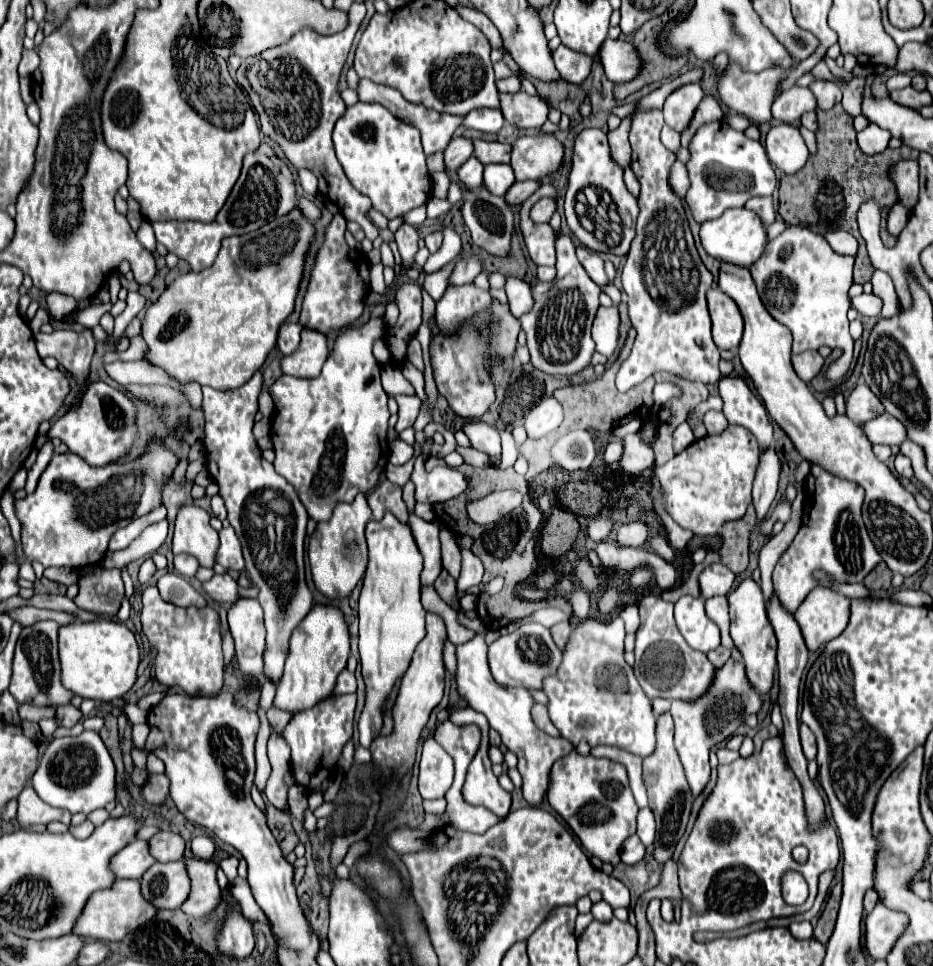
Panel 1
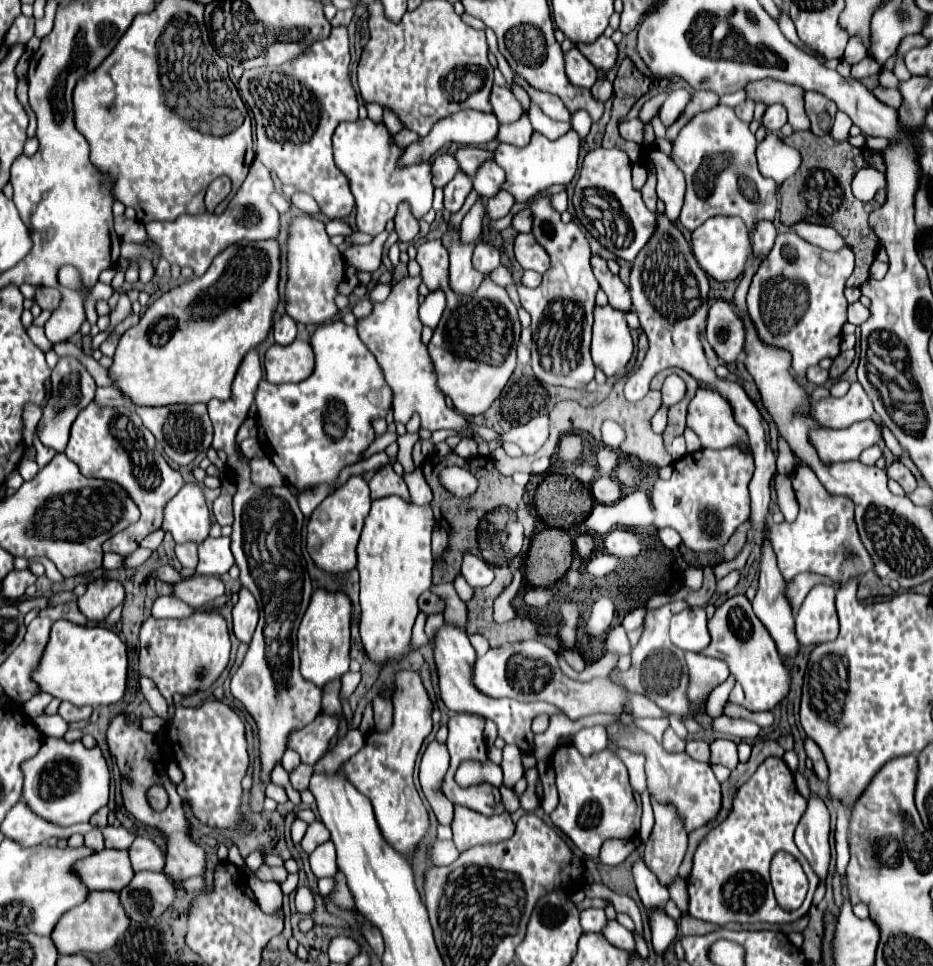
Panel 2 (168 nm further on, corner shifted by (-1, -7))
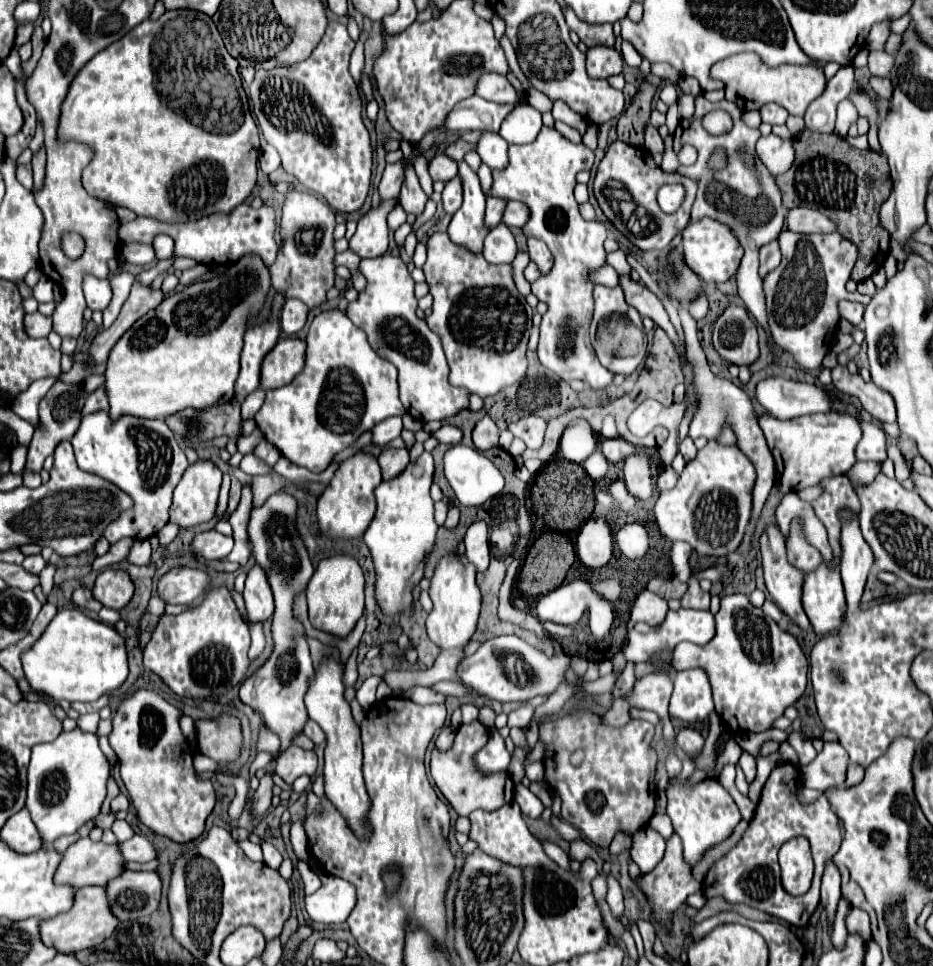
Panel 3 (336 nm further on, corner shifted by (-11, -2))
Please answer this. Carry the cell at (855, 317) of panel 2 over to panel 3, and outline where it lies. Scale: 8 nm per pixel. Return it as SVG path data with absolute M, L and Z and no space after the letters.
M842 300L842 302L840 302L840 314L842 314L842 318L846 318L846 320L850 320L854 326L858 326L858 324L862 322L862 318L864 318L864 304Z

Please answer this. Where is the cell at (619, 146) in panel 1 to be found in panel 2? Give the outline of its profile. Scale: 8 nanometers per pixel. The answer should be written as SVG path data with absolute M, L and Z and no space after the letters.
M662 93L662 95L652 97L652 99L642 107L642 111L640 111L640 119L642 119L642 121L650 121L652 117L658 117L658 109L660 109L660 105L662 105L664 97L666 97L664 93Z

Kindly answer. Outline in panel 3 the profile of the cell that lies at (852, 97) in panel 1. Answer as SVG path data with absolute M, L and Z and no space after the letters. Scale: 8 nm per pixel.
M842 100L838 104L838 120L836 120L836 132L844 138L848 136L848 130L850 126L858 120L858 110L856 106L852 104L852 100Z

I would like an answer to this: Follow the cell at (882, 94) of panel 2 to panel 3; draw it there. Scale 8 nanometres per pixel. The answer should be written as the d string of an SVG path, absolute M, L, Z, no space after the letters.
M872 78L872 80L870 80L870 88L872 88L880 98L886 98L886 100L890 100L890 98L892 98L892 92L894 92L890 78Z

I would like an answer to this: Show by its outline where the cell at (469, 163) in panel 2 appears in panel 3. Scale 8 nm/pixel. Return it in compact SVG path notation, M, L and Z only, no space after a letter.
M458 140L458 142L450 144L450 146L446 148L446 152L444 152L444 154L448 154L450 158L454 158L456 162L462 162L462 160L464 160L464 154L466 154L466 152L470 152L470 150L476 150L476 144L470 144L470 142Z

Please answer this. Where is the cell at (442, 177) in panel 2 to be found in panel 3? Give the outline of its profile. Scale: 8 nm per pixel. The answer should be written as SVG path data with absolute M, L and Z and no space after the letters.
M438 154L438 156L434 156L434 158L430 160L428 172L430 172L432 180L448 182L448 180L452 180L452 178L458 174L458 162L452 160L452 158L446 156L446 154Z

